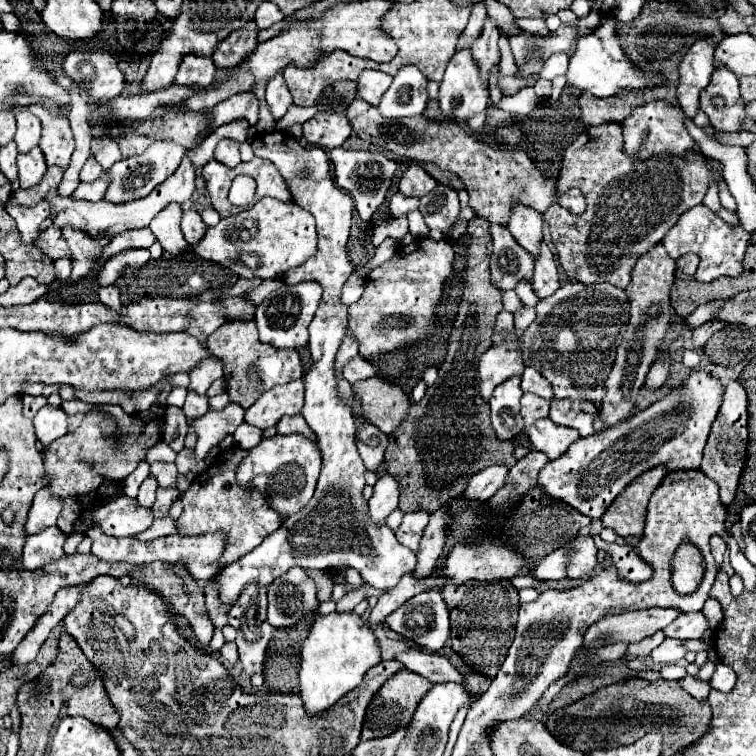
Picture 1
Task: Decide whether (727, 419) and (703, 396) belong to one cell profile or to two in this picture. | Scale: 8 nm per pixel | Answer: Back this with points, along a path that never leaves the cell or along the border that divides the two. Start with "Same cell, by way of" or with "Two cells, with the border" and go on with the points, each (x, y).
Two cells, with the border (700, 470), (705, 445), (711, 432), (712, 424), (718, 415), (725, 388)

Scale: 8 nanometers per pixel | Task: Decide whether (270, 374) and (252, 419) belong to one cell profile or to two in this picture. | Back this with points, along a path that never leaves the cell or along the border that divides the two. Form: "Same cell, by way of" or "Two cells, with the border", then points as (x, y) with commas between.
Two cells, with the border (246, 410), (265, 391), (269, 391), (269, 389), (277, 385), (284, 385), (295, 379), (303, 378)

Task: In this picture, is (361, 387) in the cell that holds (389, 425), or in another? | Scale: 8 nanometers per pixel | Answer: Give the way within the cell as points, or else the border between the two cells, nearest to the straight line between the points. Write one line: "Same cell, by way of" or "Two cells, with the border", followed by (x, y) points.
Same cell, by way of (383, 403)

